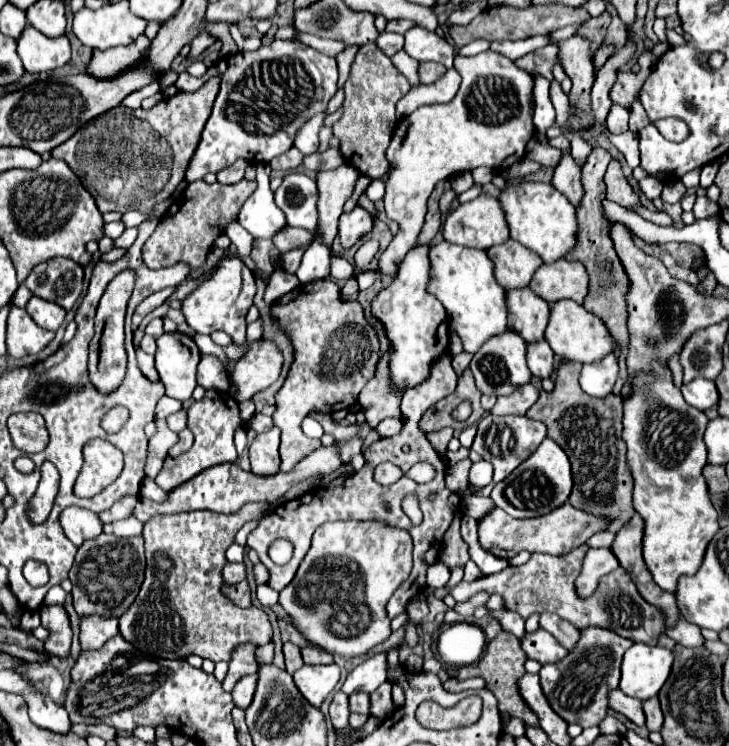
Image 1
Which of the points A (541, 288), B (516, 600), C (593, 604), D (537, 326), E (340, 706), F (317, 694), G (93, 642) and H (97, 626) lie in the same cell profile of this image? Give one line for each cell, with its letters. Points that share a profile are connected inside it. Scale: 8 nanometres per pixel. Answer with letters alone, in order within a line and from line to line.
A
B C
D
E
F
G H

